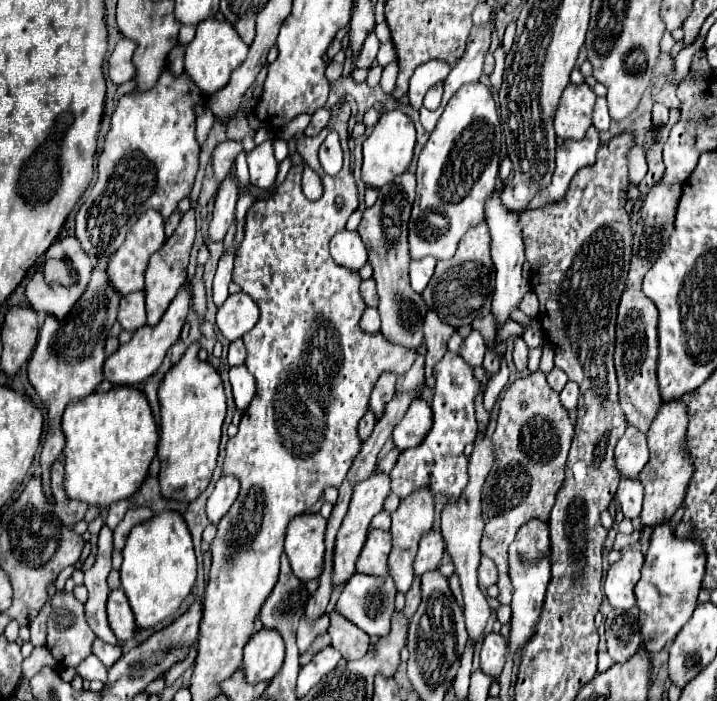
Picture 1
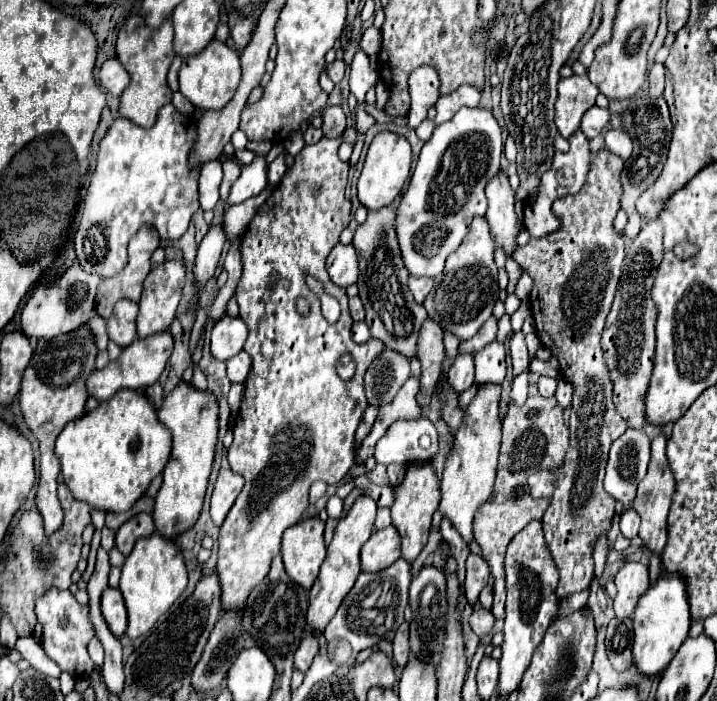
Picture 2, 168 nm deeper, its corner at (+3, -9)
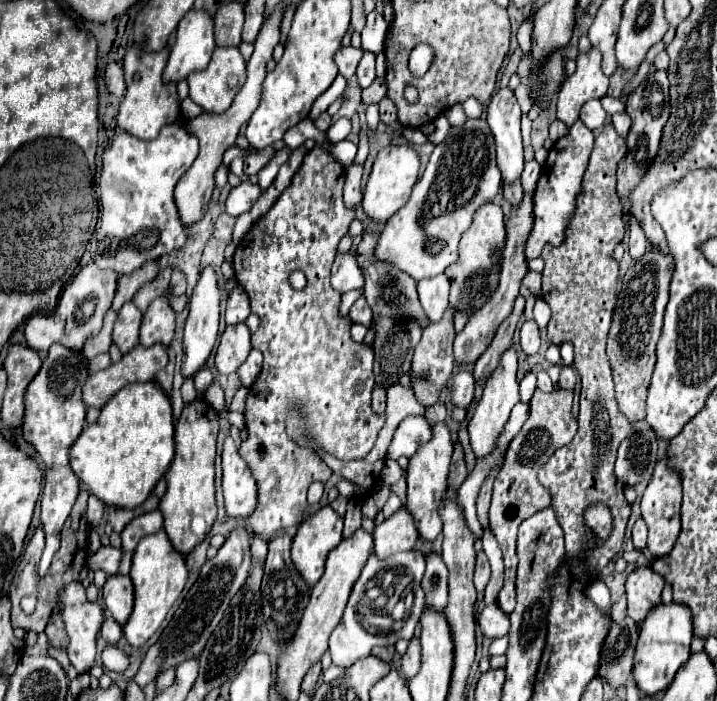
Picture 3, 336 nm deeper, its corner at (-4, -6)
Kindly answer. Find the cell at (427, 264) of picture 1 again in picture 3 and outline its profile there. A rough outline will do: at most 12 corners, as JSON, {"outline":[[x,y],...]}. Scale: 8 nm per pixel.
{"outline":[[444,274],[418,282],[420,304],[432,322],[448,308]]}

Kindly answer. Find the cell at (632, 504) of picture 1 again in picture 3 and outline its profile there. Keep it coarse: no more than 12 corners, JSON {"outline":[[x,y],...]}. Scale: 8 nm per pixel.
{"outline":[[634,522],[632,542],[636,550],[646,546],[646,522]]}

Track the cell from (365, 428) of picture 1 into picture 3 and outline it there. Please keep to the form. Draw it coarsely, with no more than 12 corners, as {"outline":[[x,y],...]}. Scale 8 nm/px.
{"outline":[[376,386],[372,392],[374,414],[384,414],[386,390]]}

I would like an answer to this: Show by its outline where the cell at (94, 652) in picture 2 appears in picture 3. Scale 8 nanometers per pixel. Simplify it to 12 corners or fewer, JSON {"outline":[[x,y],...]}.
{"outline":[[108,620],[102,624],[102,638],[108,646],[116,646],[122,626]]}

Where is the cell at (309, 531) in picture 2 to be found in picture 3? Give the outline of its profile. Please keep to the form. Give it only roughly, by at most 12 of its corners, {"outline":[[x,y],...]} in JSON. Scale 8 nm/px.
{"outline":[[330,506],[308,516],[292,540],[292,562],[314,586],[344,518]]}

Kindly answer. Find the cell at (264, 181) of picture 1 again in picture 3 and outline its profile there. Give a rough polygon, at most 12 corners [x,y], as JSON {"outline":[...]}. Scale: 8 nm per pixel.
{"outline":[[242,182],[228,194],[226,212],[246,214],[260,198],[258,184]]}

